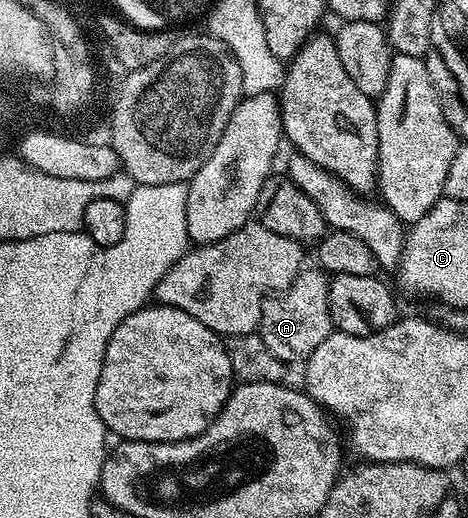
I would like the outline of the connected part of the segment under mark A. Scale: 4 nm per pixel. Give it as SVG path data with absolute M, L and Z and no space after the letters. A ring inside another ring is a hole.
M320 268L302 269L297 279L286 290L276 296L266 297L261 306L261 325L259 333L263 344L279 356L286 364L304 363L327 340L327 336L334 333L335 327L329 311L329 283L324 270Z

